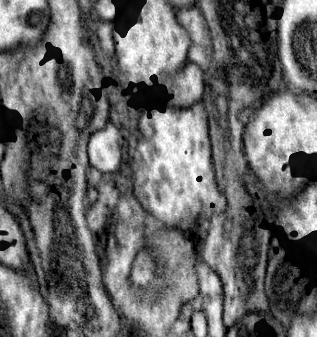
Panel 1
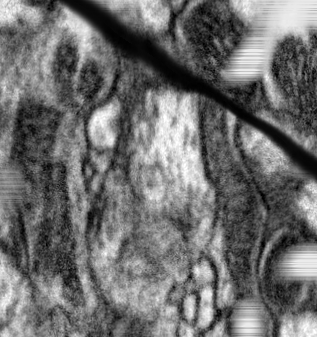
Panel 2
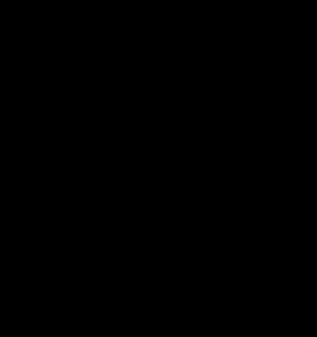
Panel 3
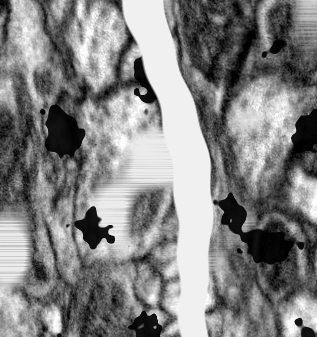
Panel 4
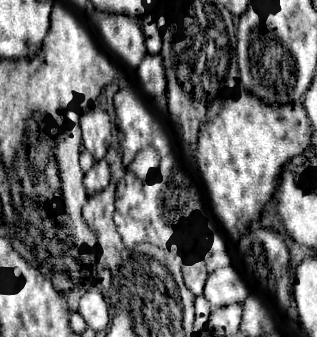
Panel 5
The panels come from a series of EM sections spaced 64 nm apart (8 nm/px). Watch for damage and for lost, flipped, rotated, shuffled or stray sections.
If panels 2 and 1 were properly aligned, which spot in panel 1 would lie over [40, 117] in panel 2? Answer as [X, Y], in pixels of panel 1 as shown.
[46, 133]

